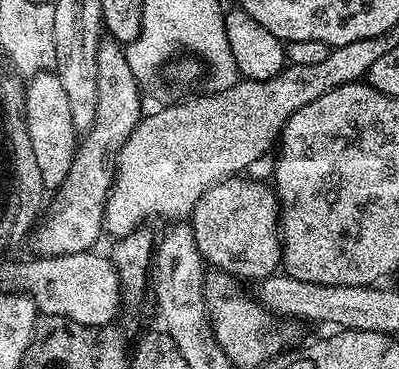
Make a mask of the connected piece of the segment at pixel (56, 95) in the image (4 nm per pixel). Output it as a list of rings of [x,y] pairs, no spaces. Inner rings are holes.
[[[53,71],[37,72],[29,77],[26,86],[26,122],[44,186],[47,190],[61,189],[62,183],[68,178],[68,170],[72,170],[76,133],[68,107],[68,94]]]

